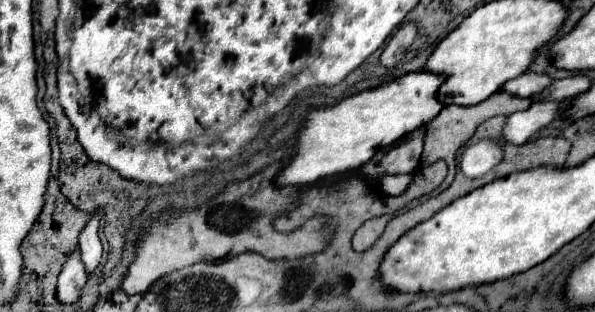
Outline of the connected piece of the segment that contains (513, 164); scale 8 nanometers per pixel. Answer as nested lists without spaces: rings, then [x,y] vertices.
[[[538,138],[534,142],[514,146],[512,158],[512,144],[502,144],[504,158],[500,162],[500,178],[506,178],[514,172],[534,170],[540,166],[560,168],[568,156],[570,142],[564,138]]]

